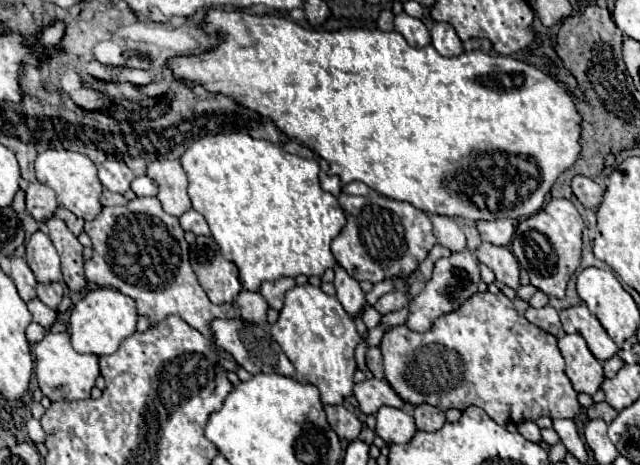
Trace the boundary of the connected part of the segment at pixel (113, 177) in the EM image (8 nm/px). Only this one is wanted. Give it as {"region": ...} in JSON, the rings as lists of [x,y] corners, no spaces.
{"region":[[[108,158],[99,166],[99,180],[101,184],[117,194],[125,194],[133,182],[133,172],[127,168],[123,160]]]}

